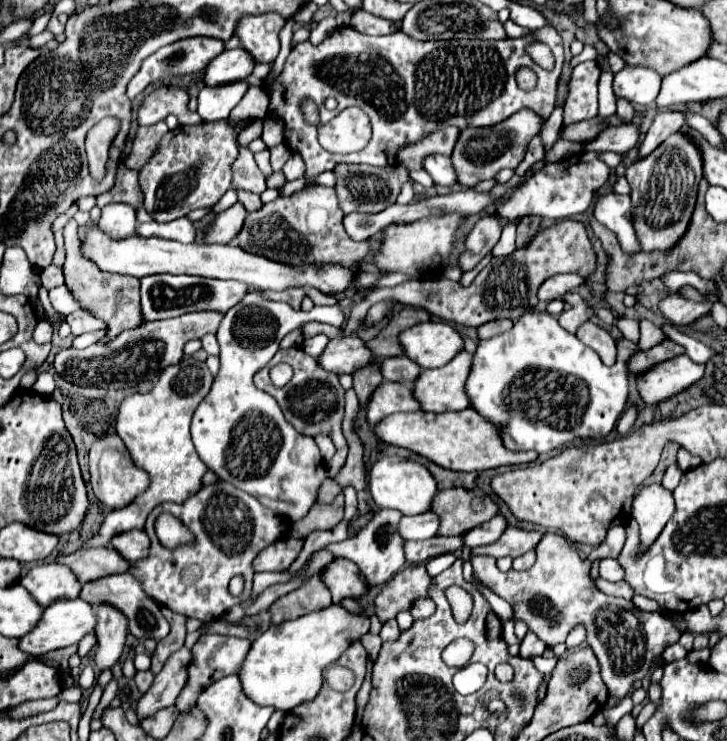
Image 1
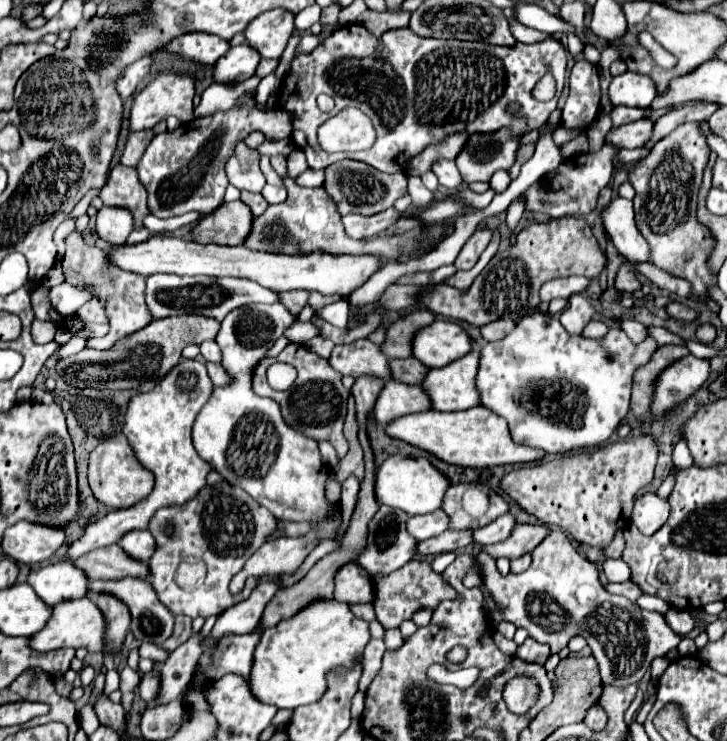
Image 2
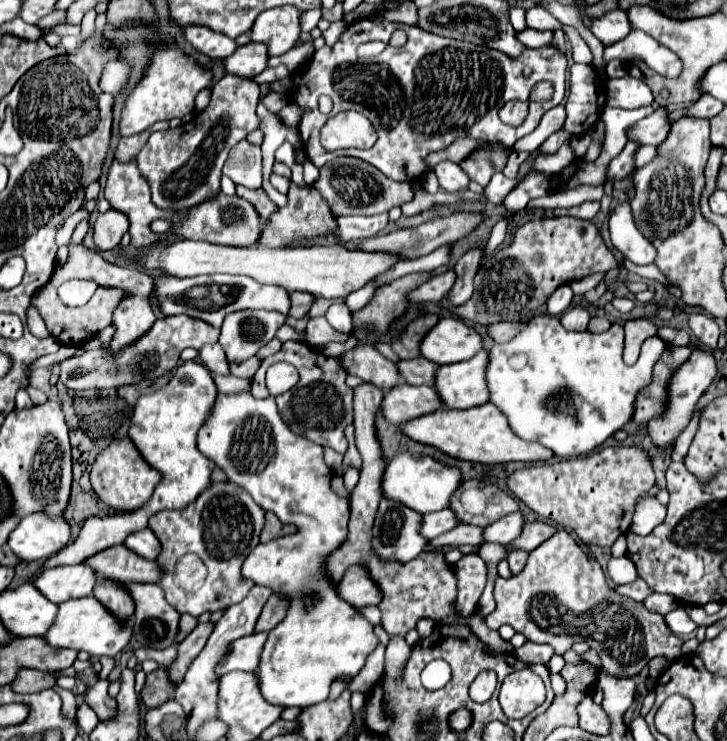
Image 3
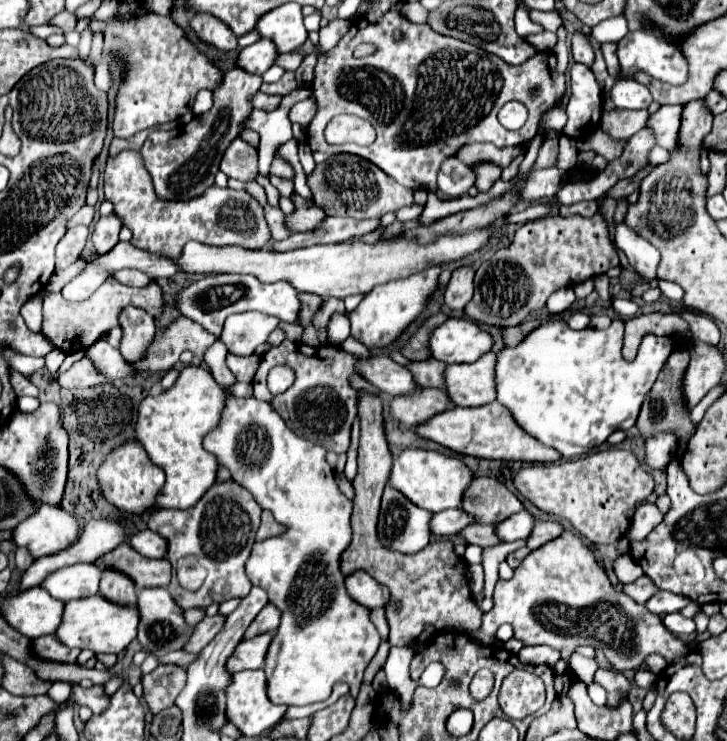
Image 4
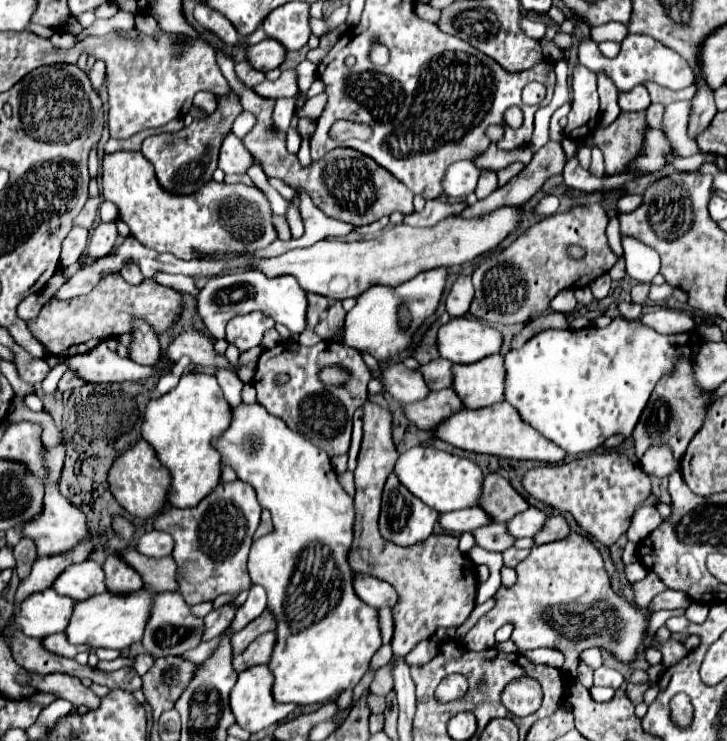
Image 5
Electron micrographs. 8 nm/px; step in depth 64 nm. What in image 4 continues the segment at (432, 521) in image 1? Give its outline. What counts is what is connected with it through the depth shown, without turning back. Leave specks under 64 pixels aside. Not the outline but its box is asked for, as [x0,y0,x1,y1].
[430,508,472,536]

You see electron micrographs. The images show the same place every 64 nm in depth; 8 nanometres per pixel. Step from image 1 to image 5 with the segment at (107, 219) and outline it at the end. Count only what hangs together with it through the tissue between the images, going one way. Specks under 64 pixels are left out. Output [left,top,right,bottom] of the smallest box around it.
[88,222,118,258]

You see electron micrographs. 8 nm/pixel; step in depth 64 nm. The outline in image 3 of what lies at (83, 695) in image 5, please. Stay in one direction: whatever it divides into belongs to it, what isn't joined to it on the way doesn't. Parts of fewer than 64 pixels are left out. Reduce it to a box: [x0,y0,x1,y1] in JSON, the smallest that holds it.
[86,680,116,720]

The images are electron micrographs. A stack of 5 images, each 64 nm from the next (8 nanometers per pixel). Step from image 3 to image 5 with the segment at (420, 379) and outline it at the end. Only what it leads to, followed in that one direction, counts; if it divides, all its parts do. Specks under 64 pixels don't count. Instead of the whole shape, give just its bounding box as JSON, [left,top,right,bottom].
[418,358,452,390]

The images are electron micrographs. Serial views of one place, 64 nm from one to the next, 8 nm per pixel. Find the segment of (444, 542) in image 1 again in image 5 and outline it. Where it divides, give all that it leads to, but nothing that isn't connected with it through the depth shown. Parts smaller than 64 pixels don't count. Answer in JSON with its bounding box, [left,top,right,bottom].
[472,522,514,552]

